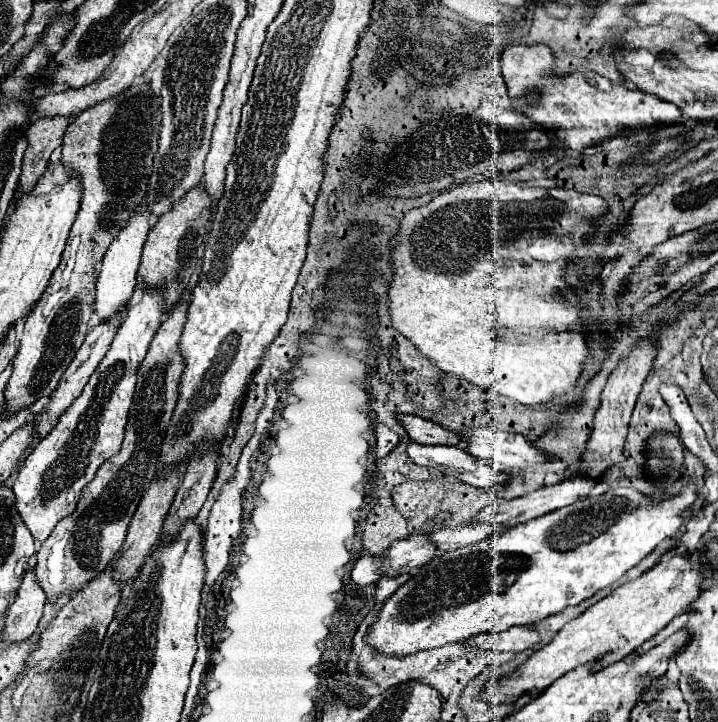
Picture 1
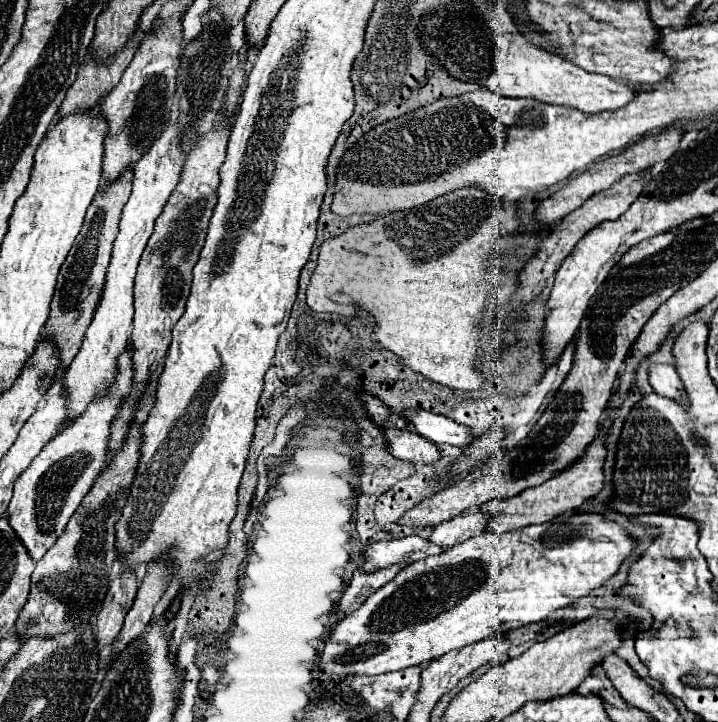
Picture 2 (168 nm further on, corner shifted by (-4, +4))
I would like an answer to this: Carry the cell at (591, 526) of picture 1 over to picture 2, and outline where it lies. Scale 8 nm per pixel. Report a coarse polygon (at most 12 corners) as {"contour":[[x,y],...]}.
{"contour":[[568,512],[418,564],[318,656],[376,676],[538,622],[636,540]]}

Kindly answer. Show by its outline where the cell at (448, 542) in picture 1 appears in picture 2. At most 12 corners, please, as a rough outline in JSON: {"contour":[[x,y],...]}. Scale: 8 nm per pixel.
{"contour":[[420,536],[382,540],[362,550],[364,572],[408,566],[442,548]]}

